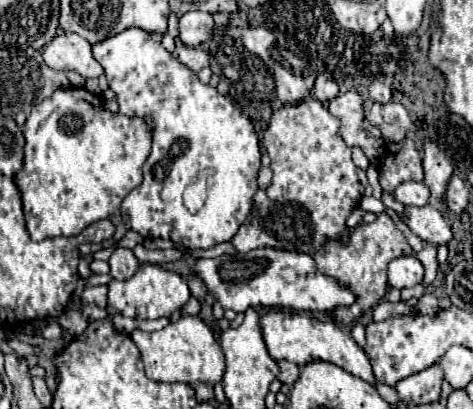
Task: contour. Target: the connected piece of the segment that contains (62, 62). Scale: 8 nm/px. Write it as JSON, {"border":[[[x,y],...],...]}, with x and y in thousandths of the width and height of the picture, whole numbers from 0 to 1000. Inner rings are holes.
{"border":[[[125,78],[91,117],[91,147],[112,171],[154,171],[175,191],[209,191],[218,181],[214,156],[192,132],[192,108],[167,83]]]}

